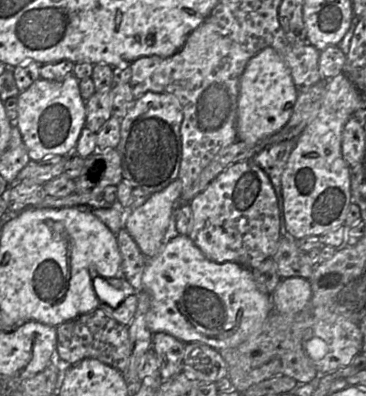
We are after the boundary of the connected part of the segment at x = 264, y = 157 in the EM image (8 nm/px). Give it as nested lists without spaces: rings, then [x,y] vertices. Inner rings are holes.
[[[297,139],[284,140],[260,151],[253,157],[253,162],[257,164],[270,178],[274,187],[280,219],[280,236],[291,238],[285,224],[284,200],[282,194],[281,178],[286,167],[289,156],[295,147]]]

